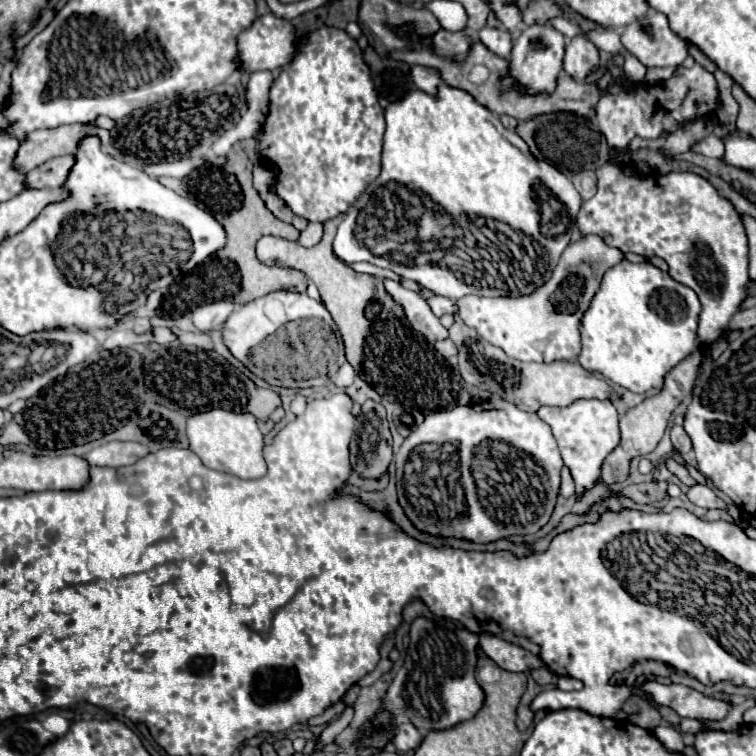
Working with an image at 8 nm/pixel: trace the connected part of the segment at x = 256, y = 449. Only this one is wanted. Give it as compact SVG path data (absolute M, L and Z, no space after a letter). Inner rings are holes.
M213 408L207 412L197 412L187 418L187 438L189 448L203 460L205 466L221 470L239 478L261 478L267 472L261 448L263 434L257 426L255 416L247 412L231 412L223 408Z

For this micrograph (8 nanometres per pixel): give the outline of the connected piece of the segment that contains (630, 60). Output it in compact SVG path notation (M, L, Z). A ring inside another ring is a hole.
M625 56L623 72L625 72L625 76L627 76L629 80L633 80L633 82L641 82L645 70L647 70L647 68L645 68L639 60L635 60L635 56Z

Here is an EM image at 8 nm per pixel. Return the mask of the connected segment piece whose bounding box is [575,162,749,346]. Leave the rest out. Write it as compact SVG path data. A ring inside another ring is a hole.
M603 164L597 168L599 188L597 194L581 202L577 216L577 228L581 236L595 234L603 242L621 252L635 252L639 256L659 256L669 264L669 276L677 282L693 288L703 304L699 316L699 346L713 344L731 316L737 312L745 298L745 284L749 280L749 248L743 228L743 220L735 206L723 198L705 178L693 172L669 172L641 176L633 166ZM703 242L711 252L715 264L725 278L717 288L705 288L695 280L691 260L695 256L695 244Z

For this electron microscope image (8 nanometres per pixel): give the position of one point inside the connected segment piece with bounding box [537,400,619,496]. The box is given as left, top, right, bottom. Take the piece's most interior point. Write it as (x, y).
(587, 430)

